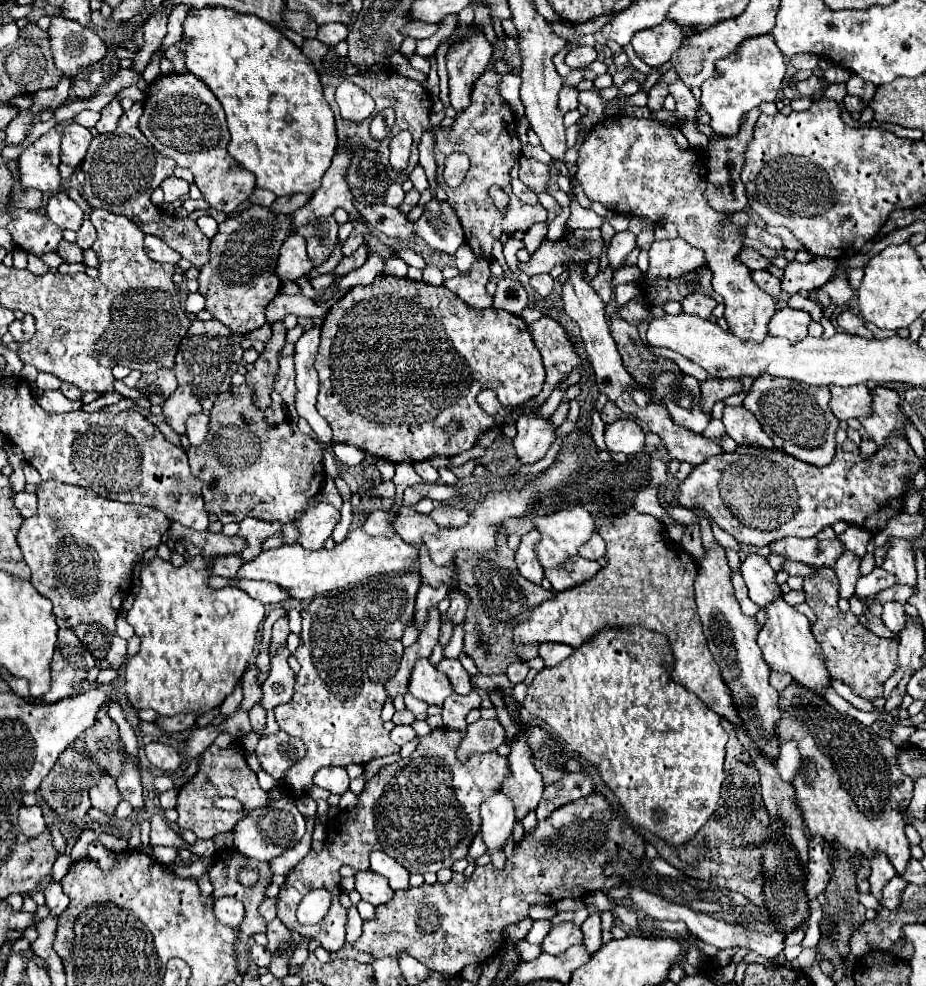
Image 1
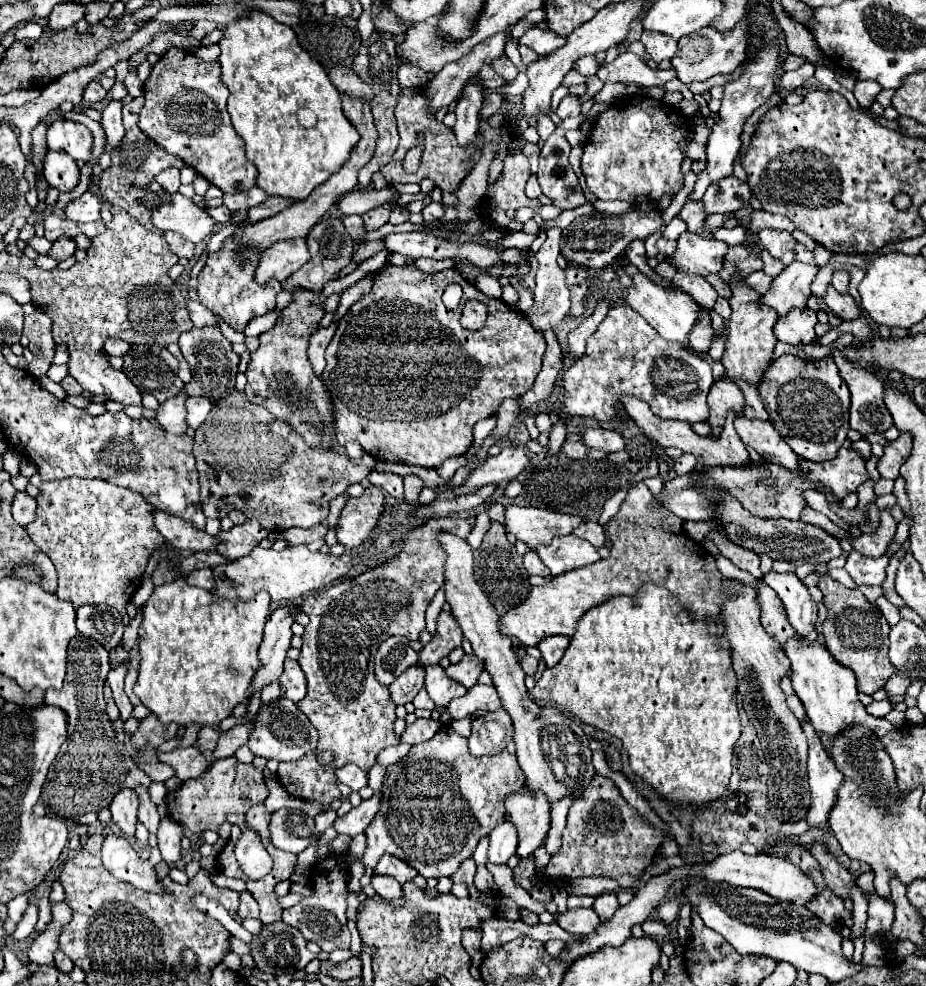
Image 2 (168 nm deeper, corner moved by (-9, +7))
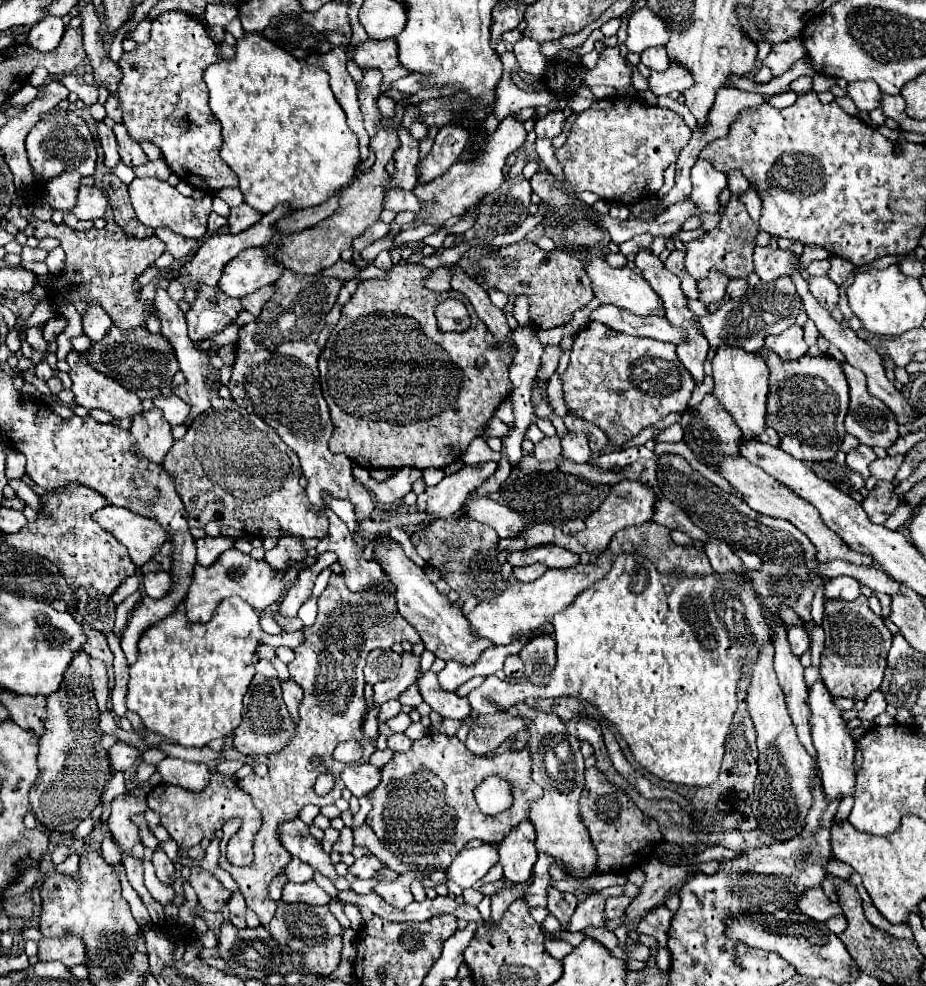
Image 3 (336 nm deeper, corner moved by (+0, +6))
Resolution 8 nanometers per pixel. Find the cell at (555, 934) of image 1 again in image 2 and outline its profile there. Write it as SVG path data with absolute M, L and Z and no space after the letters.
M580 908L580 910L566 910L562 914L556 914L556 922L566 932L592 934L600 924L600 918L594 908Z

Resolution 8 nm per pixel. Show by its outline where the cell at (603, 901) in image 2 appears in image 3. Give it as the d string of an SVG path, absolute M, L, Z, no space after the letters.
M621 895L621 897L609 897L609 899L605 901L603 919L617 919L617 917L623 917L629 903L631 903L631 899L625 897L625 895Z

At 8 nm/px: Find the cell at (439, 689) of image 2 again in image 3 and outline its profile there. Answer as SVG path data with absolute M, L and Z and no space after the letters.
M425 671L417 679L417 687L419 687L425 703L429 703L431 709L443 717L465 719L471 713L469 701L465 697L459 697L457 693L443 691L439 681L437 681L437 675L433 671Z

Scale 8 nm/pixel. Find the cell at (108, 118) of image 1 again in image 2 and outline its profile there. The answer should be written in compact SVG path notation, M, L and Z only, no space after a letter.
M110 100L110 104L102 112L102 128L106 134L106 152L112 154L116 146L122 142L124 126L122 126L122 104L116 100Z

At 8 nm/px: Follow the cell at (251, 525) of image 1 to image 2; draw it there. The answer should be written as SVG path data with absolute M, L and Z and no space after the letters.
M246 520L240 526L234 526L228 532L218 532L218 544L216 552L228 560L236 560L248 552L252 552L254 546L260 544L268 536L268 530L260 526L258 520Z

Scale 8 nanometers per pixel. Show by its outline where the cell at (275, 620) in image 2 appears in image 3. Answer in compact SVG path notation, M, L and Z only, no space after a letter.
M323 553L323 555L317 557L317 561L311 567L307 567L305 571L301 571L299 577L297 577L297 581L293 583L293 587L287 591L283 603L279 605L279 613L283 613L283 617L287 617L287 619L297 617L299 607L311 597L311 589L313 589L313 583L317 579L317 575L325 567L333 565L335 561L337 561L335 553Z

